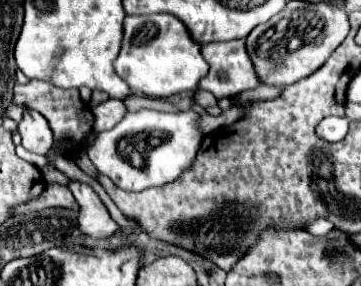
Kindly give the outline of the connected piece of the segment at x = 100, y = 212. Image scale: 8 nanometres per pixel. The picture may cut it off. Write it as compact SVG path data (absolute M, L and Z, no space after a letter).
M71 182L69 190L73 192L77 204L79 204L79 216L77 224L81 234L91 236L91 238L109 238L115 236L119 230L119 224L111 218L107 206L101 202L97 192L79 182Z

